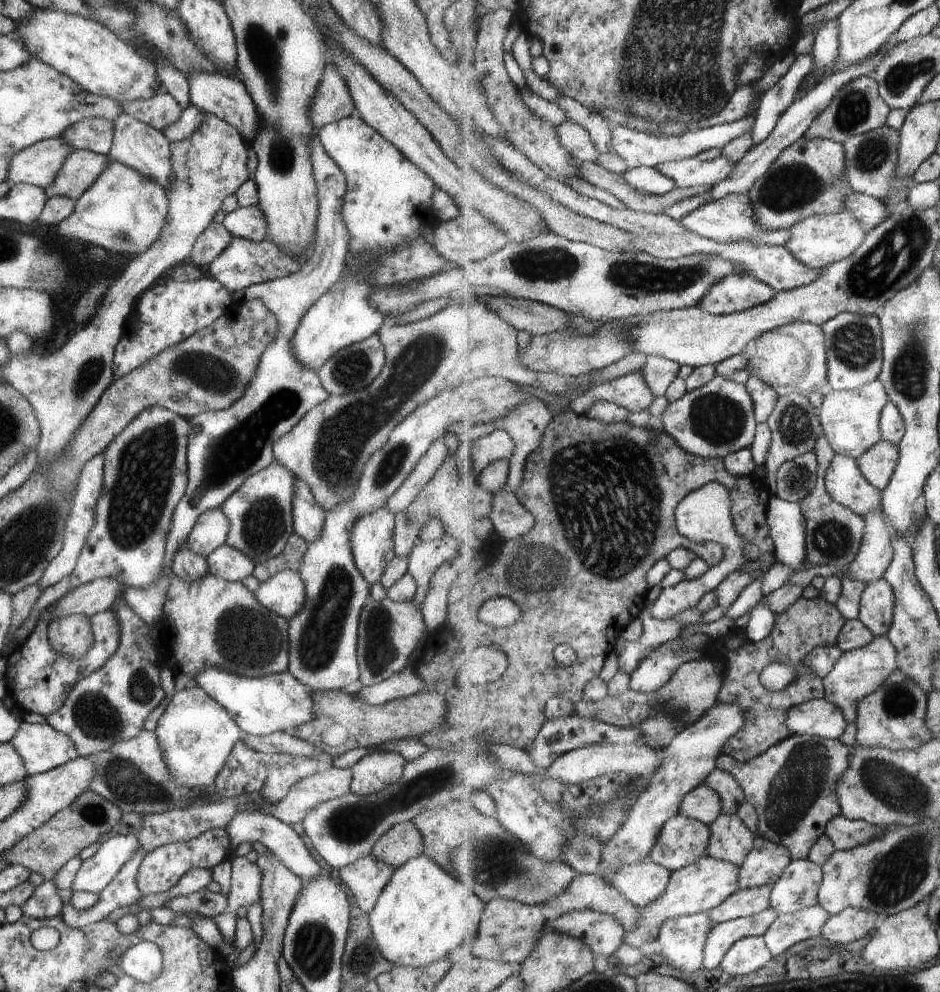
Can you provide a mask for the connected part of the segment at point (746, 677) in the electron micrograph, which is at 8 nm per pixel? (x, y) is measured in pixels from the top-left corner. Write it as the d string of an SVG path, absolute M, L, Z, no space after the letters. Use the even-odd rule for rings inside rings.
M821 596L807 600L799 598L785 614L776 616L775 630L763 641L751 642L745 630L734 628L727 636L712 640L706 645L707 654L703 659L719 658L725 662L725 678L718 695L717 702L723 704L741 704L741 708L748 714L748 723L741 732L734 736L724 748L724 755L733 756L741 762L749 762L763 752L769 750L783 740L788 740L789 732L787 712L803 702L823 699L825 697L824 680L809 672L805 658L821 648L821 646L836 646L839 636L846 624L846 619L835 604L826 602ZM769 664L787 664L797 668L797 680L793 680L787 688L781 691L769 691L761 684L761 672Z

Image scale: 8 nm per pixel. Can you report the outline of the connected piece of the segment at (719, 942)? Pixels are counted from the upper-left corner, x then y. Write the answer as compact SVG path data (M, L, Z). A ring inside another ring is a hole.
M773 908L765 910L754 916L742 917L713 926L709 934L708 943L705 944L705 959L702 969L716 970L729 950L738 941L749 936L765 935L773 927L780 913Z

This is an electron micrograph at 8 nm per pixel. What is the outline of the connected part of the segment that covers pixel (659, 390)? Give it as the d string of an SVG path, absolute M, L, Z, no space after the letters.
M659 354L647 355L645 368L642 372L645 376L645 382L649 386L650 396L664 397L667 388L677 378L679 368L681 368L681 364L677 360L671 360L667 356L659 356Z

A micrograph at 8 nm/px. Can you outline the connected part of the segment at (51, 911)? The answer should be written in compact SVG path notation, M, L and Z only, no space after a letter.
M53 880L44 881L33 890L30 898L27 898L21 908L21 913L31 919L53 918L61 916L61 898L57 896L57 888Z

